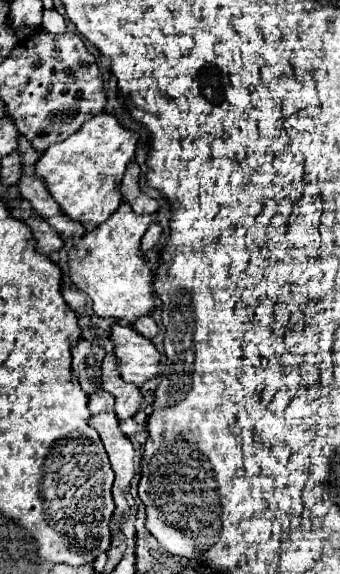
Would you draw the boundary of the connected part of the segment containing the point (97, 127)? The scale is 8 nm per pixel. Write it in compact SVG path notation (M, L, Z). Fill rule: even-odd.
M98 114L84 122L80 132L60 144L52 144L36 162L36 174L46 182L48 192L58 202L62 214L80 224L102 224L122 202L120 182L126 164L136 154L138 136L126 130L114 114Z

